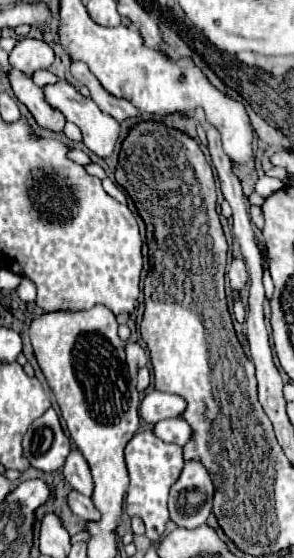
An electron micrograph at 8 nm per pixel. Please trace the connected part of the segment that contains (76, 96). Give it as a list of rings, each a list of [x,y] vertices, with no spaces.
[[[59,80],[57,84],[45,86],[43,90],[45,90],[45,98],[49,100],[49,104],[53,104],[57,110],[61,110],[69,122],[73,122],[73,124],[77,124],[81,128],[81,132],[83,132],[83,144],[91,152],[95,152],[101,158],[111,156],[111,152],[115,150],[117,138],[119,138],[119,122],[113,116],[103,114],[101,108],[91,98],[81,96],[67,80]]]

